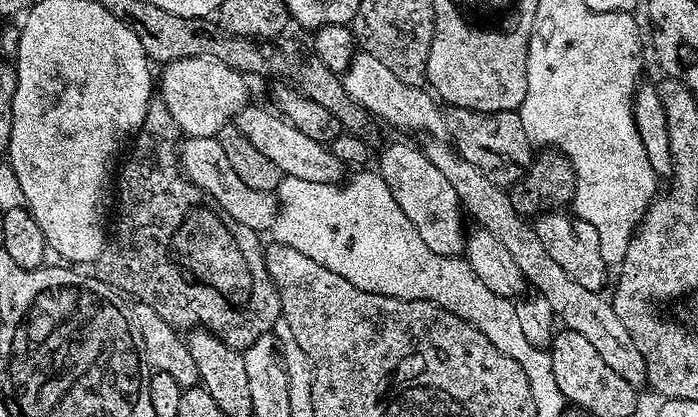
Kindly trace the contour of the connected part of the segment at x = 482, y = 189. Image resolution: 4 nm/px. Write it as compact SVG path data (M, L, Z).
M428 138L422 144L423 154L430 158L430 162L434 162L434 166L438 166L438 170L442 170L442 175L450 181L450 186L454 186L454 194L458 194L461 209L469 217L472 215L479 227L490 230L490 234L494 234L502 246L506 246L510 258L514 258L514 266L522 270L525 281L531 287L532 284L536 287L533 289L538 295L550 302L550 310L564 328L582 334L582 338L587 338L594 345L594 350L598 350L599 356L605 360L606 366L610 366L610 370L616 371L621 378L626 378L632 388L643 389L642 386L648 384L648 367L642 358L642 352L638 346L634 346L634 338L630 338L630 330L626 330L626 326L622 326L622 318L614 314L611 299L594 290L586 290L586 286L574 282L574 278L570 278L570 274L566 274L566 270L562 270L562 266L558 266L550 254L546 254L546 246L542 246L535 227L520 216L518 210L514 210L514 202L510 202L507 191L501 185L490 182L490 178L486 178L478 166L466 162L466 158L459 156L451 143L443 139L432 139L436 138Z

